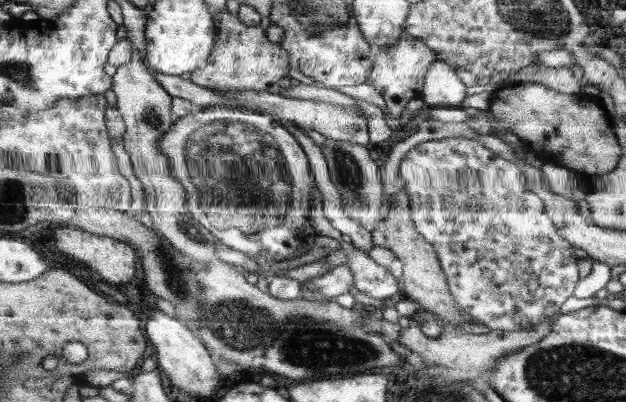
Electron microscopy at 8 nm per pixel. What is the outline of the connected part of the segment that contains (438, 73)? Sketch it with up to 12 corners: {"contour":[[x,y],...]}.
{"contour":[[437,60],[426,76],[423,101],[459,108],[468,98],[459,73]]}

